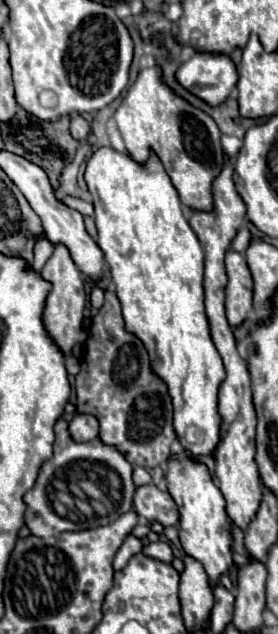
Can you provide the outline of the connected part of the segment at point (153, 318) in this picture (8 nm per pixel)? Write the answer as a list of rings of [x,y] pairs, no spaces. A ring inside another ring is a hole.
[[[101,147],[87,159],[85,183],[95,207],[93,219],[97,227],[97,245],[103,249],[111,277],[117,285],[127,331],[135,333],[143,345],[147,345],[153,369],[167,381],[175,407],[173,423],[181,445],[193,455],[211,455],[219,443],[217,389],[223,383],[225,369],[219,351],[211,341],[203,305],[203,249],[187,225],[179,195],[155,153],[139,163],[129,153],[121,153],[113,147]]]

